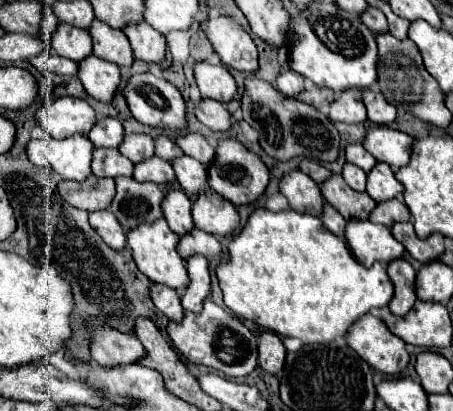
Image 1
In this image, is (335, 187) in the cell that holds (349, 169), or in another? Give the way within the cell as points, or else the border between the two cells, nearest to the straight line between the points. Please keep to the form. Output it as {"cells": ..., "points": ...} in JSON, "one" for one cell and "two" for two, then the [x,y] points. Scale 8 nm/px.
{"cells":"two","points":[[341,174],[344,177],[344,180],[348,183],[348,186],[352,188],[352,190],[357,190],[358,192],[366,191]]}

